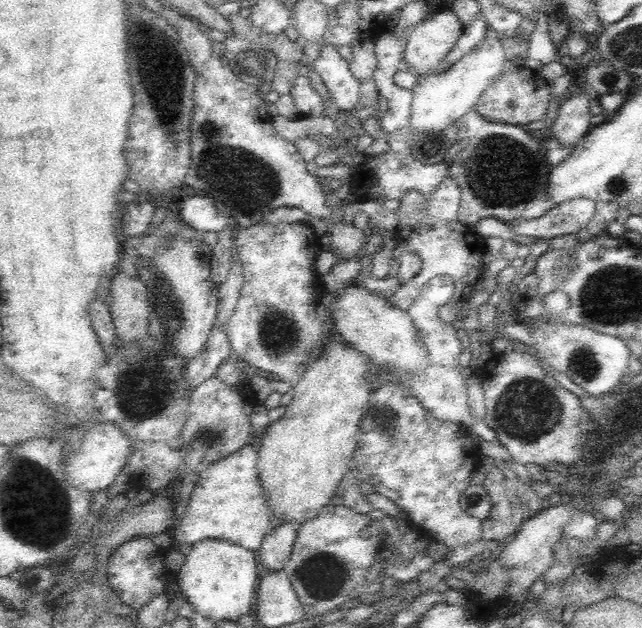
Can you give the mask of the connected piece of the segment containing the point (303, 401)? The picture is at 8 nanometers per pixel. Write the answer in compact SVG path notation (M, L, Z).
M327 344L323 356L309 364L304 378L292 386L293 399L285 406L285 412L277 421L269 423L257 441L258 472L264 494L268 496L268 507L274 516L283 518L285 523L304 524L312 520L324 505L338 496L341 480L351 468L352 458L357 447L360 422L368 406L374 389L366 377L370 373L369 357L342 344Z

